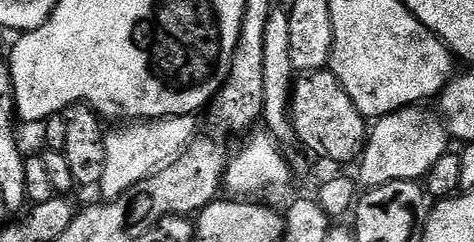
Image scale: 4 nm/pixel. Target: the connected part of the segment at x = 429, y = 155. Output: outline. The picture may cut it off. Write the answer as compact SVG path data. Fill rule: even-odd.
M409 106L399 112L378 118L370 128L365 150L359 159L358 184L362 188L383 186L391 181L419 181L448 152L449 136L444 122L436 114L424 113L424 108Z

